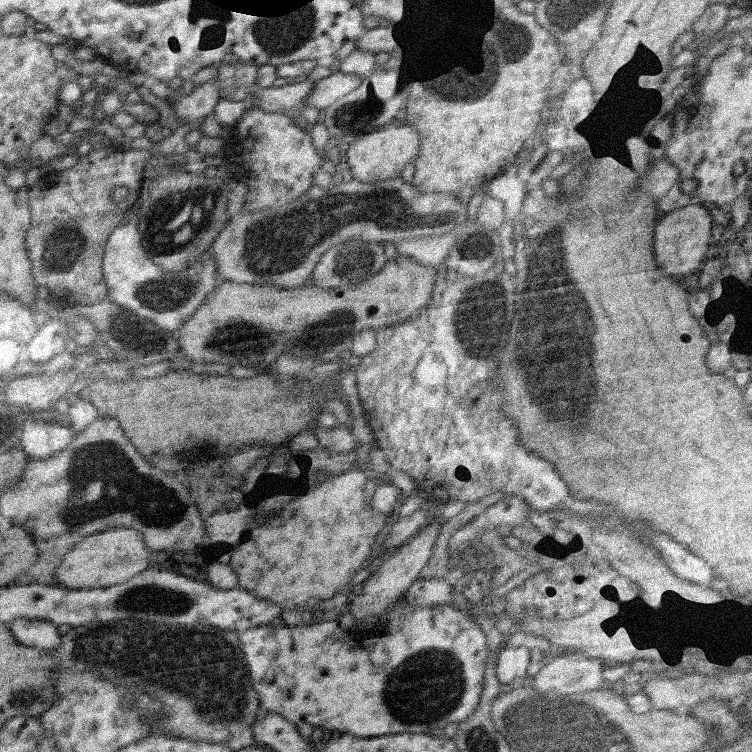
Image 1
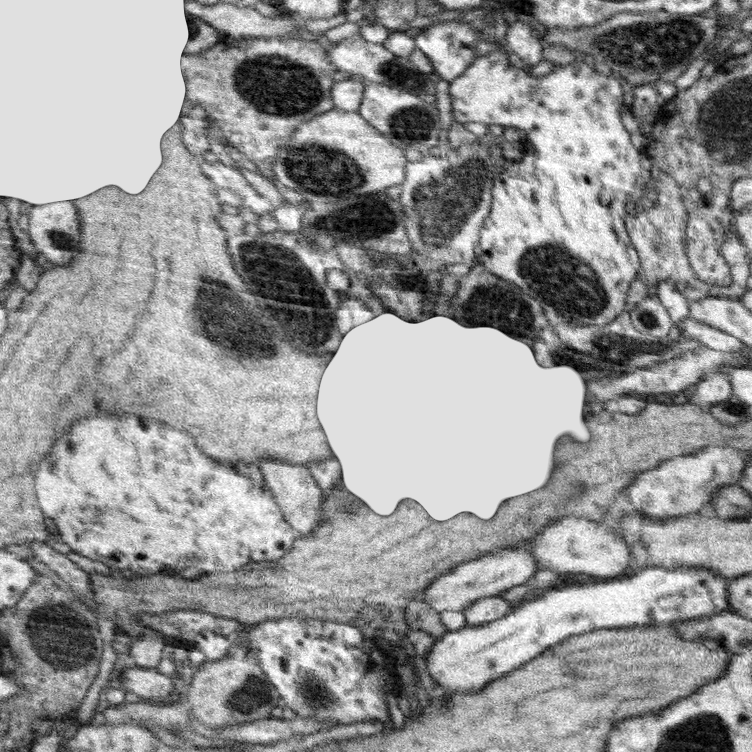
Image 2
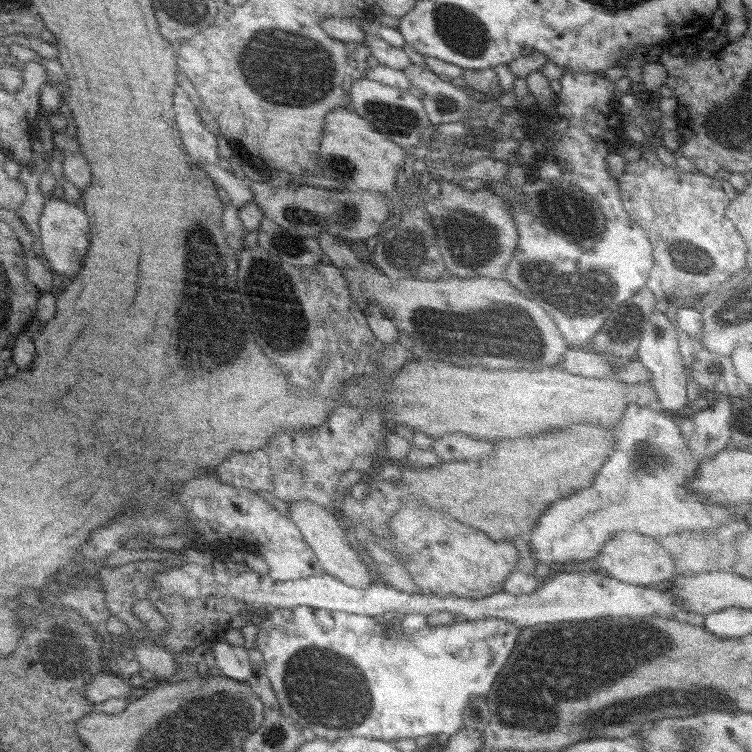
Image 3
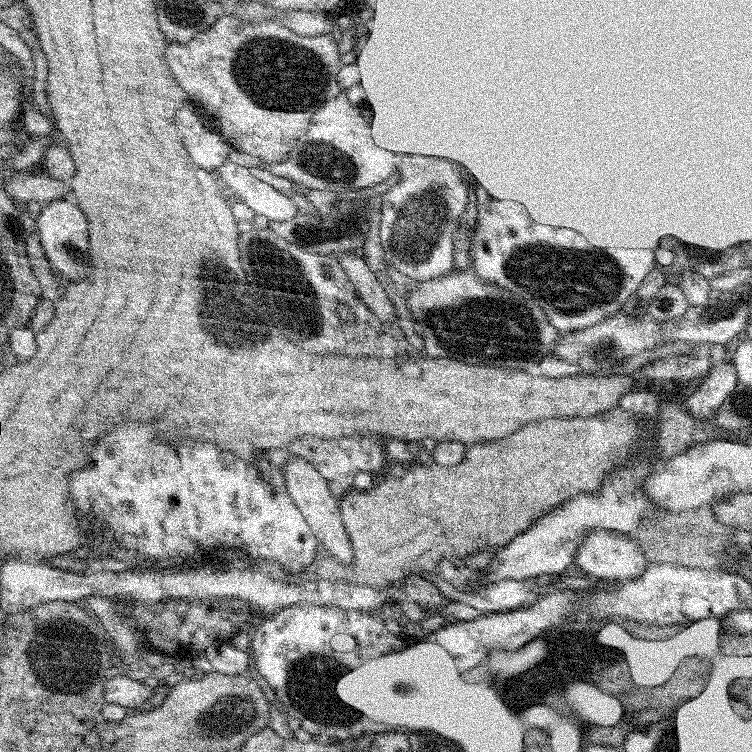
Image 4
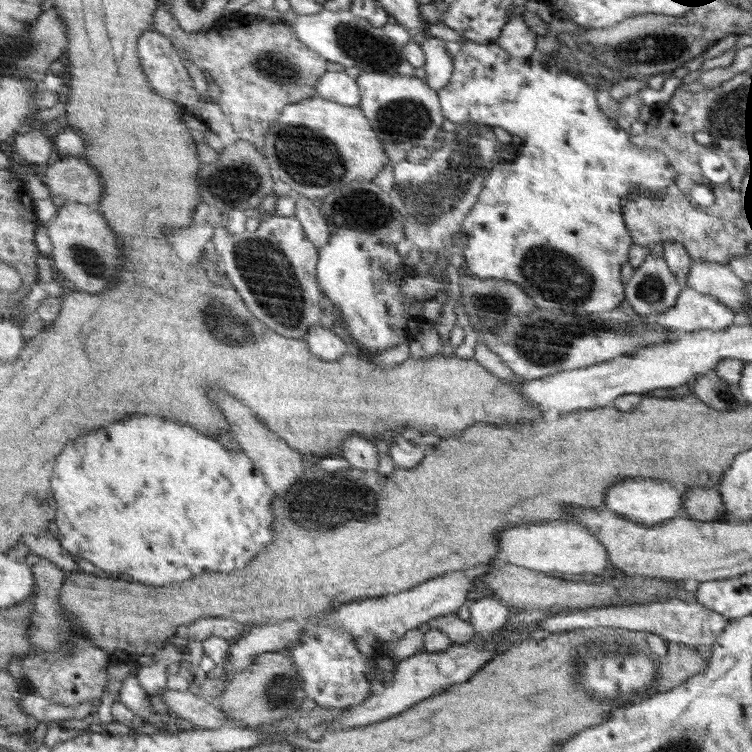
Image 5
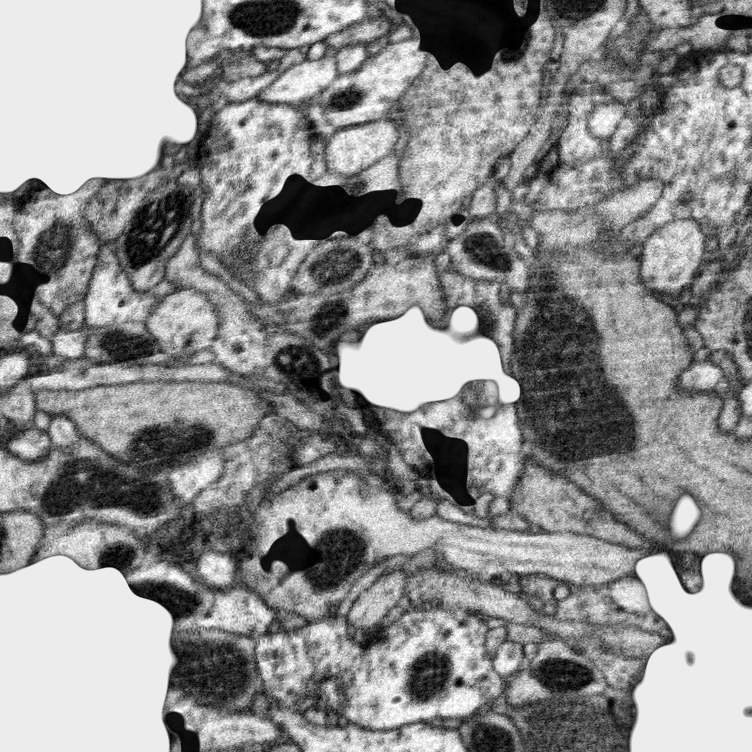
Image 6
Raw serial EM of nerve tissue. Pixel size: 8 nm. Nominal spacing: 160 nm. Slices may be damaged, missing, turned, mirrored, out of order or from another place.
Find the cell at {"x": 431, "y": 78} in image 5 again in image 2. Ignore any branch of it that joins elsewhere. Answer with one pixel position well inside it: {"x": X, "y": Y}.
{"x": 450, "y": 44}

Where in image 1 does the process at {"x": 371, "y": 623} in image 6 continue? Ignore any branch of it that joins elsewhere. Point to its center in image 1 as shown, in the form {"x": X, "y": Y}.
{"x": 387, "y": 585}

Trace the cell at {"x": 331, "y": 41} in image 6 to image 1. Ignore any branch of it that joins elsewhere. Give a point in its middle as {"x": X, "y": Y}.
{"x": 387, "y": 39}

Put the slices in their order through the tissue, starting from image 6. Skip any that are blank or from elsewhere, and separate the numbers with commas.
6, 1, 3, 4, 2, 5

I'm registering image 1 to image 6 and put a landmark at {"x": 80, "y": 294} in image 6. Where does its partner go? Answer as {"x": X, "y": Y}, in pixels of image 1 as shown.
{"x": 103, "y": 282}

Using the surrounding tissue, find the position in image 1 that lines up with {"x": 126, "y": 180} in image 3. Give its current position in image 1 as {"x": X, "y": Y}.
{"x": 625, "y": 180}

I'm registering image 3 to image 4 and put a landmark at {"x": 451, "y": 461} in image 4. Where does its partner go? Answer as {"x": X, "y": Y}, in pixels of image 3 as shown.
{"x": 444, "y": 458}

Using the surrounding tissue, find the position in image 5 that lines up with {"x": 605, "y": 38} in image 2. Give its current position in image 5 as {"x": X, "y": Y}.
{"x": 599, "y": 41}

